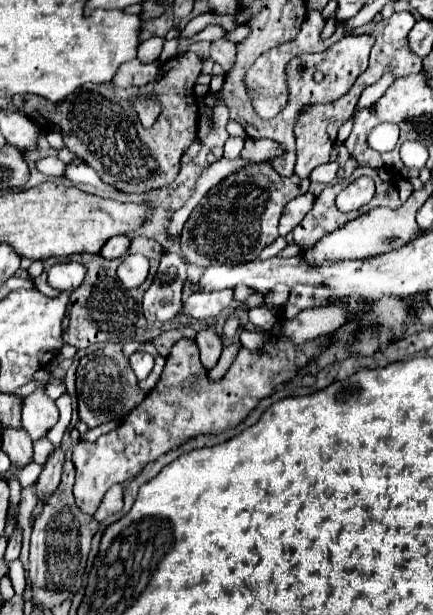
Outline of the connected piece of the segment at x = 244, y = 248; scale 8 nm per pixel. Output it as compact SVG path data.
M268 162L260 164L246 164L238 172L226 176L220 184L216 184L208 194L200 200L200 204L192 210L190 218L184 224L182 236L180 236L180 254L196 266L210 266L212 262L220 264L242 264L252 262L268 244L272 244L278 238L278 220L284 210L284 206L294 200L300 194L306 194L310 186L310 180L292 176L280 176Z

